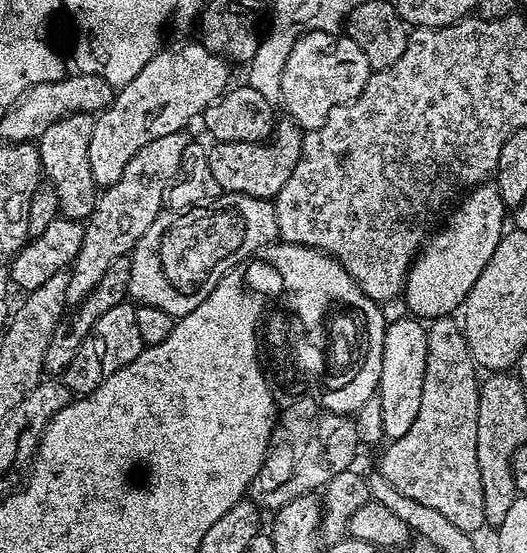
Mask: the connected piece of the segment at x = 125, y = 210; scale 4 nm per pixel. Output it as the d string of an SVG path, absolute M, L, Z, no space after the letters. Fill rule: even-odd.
M180 130L171 132L171 136L159 136L159 140L151 140L151 144L143 144L143 148L139 148L139 152L135 152L135 156L131 156L127 168L123 168L123 176L119 176L119 180L115 180L113 186L104 187L100 191L97 206L89 213L87 219L83 244L77 253L77 259L73 261L69 270L67 303L70 307L76 308L85 301L85 297L95 288L95 284L99 284L99 280L103 280L107 268L111 268L111 264L115 264L115 260L126 257L132 251L133 245L143 236L143 232L147 232L147 228L151 228L153 221L161 214L165 192L177 174L177 166L181 163L183 152L191 141L190 135L187 135L185 130Z

